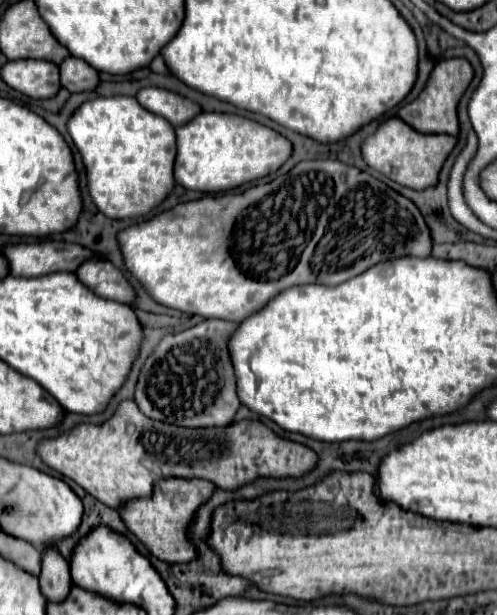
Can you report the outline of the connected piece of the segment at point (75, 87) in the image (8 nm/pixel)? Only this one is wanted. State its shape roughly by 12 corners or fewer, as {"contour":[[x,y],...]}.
{"contour":[[66,57],[60,83],[70,93],[92,91],[98,73],[86,61]]}

